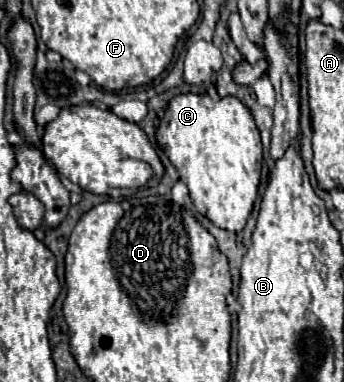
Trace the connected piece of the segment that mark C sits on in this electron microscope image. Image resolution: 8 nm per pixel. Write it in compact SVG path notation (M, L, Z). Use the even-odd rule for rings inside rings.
M183 93L169 101L157 127L157 143L189 187L195 209L217 227L241 231L253 209L261 179L263 147L251 111L237 97L213 101L207 93Z

